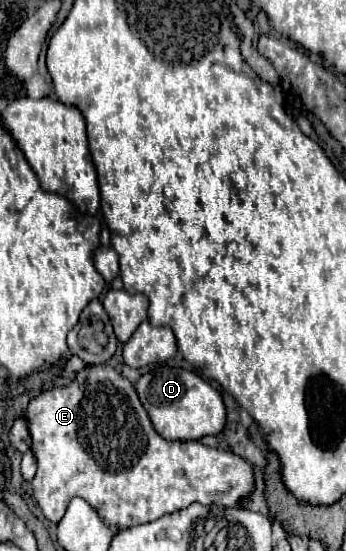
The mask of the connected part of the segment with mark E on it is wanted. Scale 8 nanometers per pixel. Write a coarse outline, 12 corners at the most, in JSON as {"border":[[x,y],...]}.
{"border":[[85,366],[27,406],[33,498],[127,528],[237,506],[251,464],[161,438]]}

